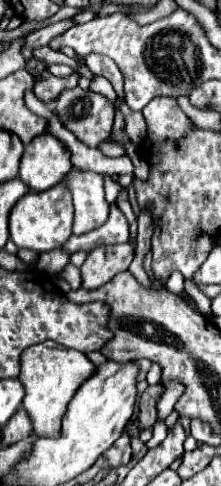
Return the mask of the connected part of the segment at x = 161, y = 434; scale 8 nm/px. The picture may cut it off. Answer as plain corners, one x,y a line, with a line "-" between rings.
156,422
156,426
154,426
154,436
146,442
146,448
156,448
156,446
166,438
166,434
168,434
166,424
164,424
164,422

